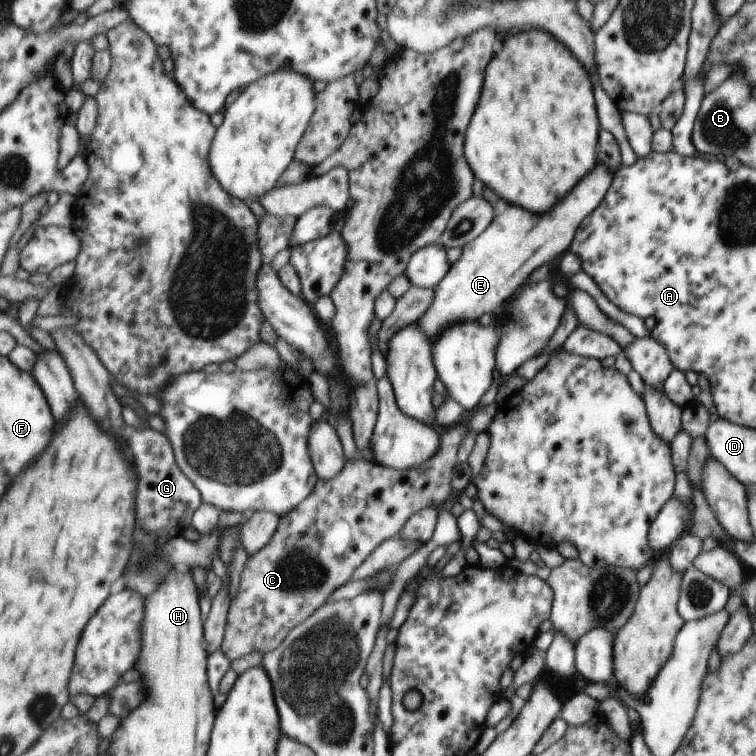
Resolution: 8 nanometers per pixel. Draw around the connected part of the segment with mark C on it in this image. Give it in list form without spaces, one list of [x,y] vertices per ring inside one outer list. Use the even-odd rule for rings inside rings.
[[[461,424],[447,427],[440,435],[439,451],[418,468],[392,470],[390,467],[364,462],[357,457],[353,461],[347,461],[331,481],[317,480],[315,489],[308,498],[292,512],[280,518],[277,533],[271,542],[257,555],[248,558],[240,574],[236,597],[230,604],[222,652],[233,661],[253,652],[260,652],[265,656],[277,650],[297,625],[312,613],[316,613],[334,590],[352,578],[354,571],[368,559],[369,554],[379,544],[396,538],[403,524],[415,512],[420,512],[430,505],[440,509],[445,501],[457,502],[456,494],[450,488],[450,479],[463,434],[464,426]],[[339,520],[345,521],[341,522],[345,524],[345,530],[341,530],[341,534],[333,534],[329,542],[327,532],[331,532],[333,528],[337,530]]]

